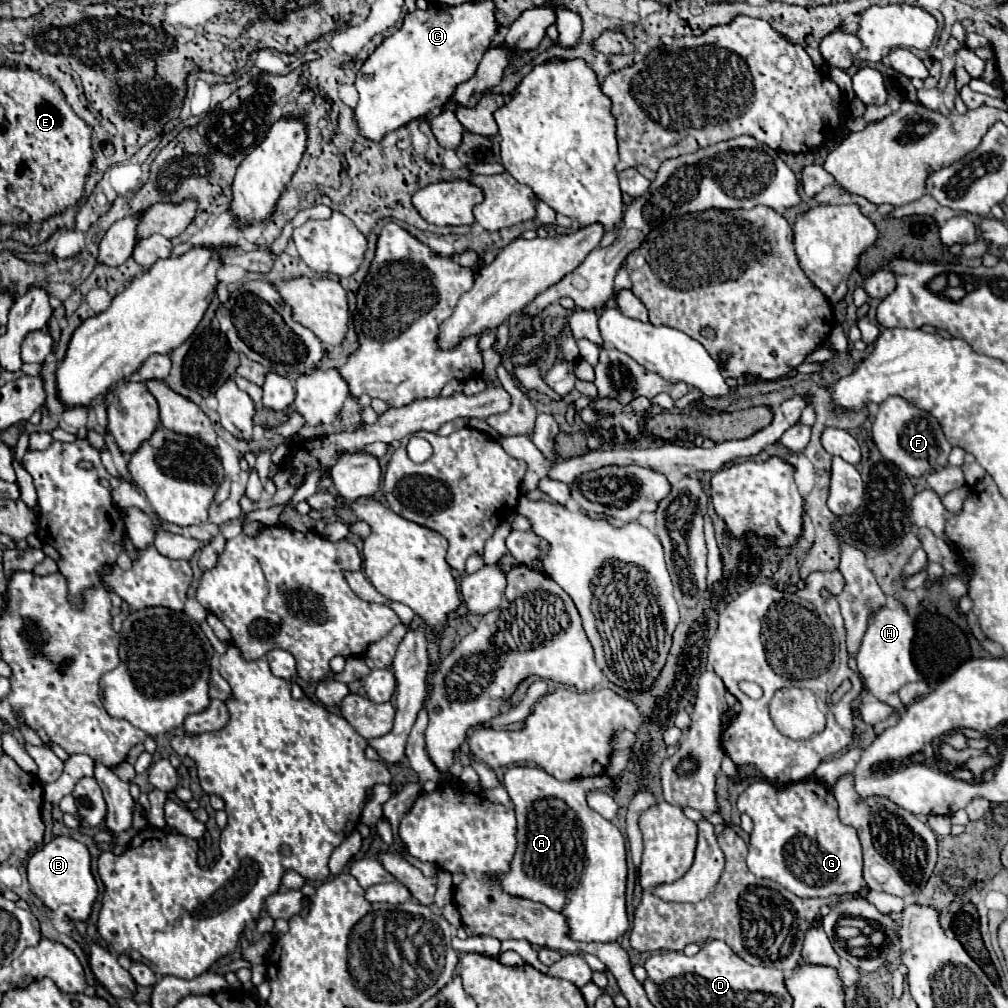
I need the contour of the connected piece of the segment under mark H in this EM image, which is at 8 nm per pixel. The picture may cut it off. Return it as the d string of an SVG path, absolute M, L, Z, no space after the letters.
M900 602L894 608L880 606L868 622L868 630L862 638L860 652L856 656L858 672L864 678L864 686L878 700L894 706L898 712L904 712L904 704L898 698L900 686L918 680L918 672L912 662L912 638L914 638L914 618L908 614L908 610Z

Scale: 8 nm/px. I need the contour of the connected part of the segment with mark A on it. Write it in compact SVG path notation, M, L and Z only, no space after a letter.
M512 766L504 774L504 788L508 790L516 818L518 818L518 846L508 874L502 874L502 886L508 894L532 898L544 902L546 906L560 910L568 918L570 938L580 942L612 942L618 940L628 930L626 916L626 848L620 830L594 812L586 804L586 794L596 788L604 788L612 782L610 776L578 778L570 782L560 782L548 772L532 766Z

